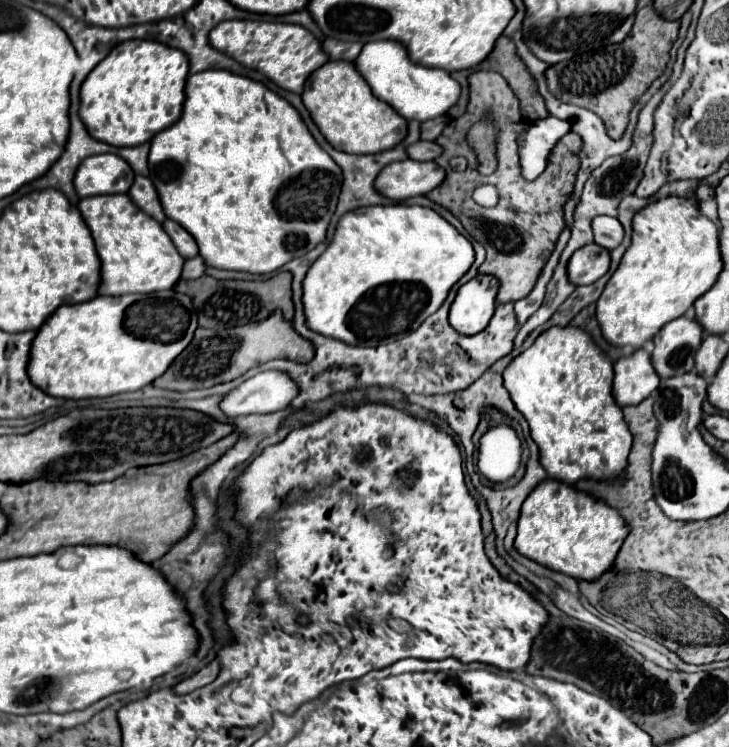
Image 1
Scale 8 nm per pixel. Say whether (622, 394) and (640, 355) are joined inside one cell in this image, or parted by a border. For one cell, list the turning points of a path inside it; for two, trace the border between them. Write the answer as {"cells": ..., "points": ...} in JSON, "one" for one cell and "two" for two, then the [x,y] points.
{"cells":"one","points":[[633,375]]}

